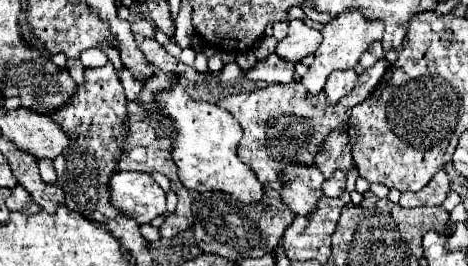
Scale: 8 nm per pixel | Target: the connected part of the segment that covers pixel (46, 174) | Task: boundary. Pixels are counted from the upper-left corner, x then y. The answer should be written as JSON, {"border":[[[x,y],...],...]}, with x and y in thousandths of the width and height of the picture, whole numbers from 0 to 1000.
{"border":[[[79,598],[90,677],[103,692],[122,692],[122,662],[111,602]]]}

